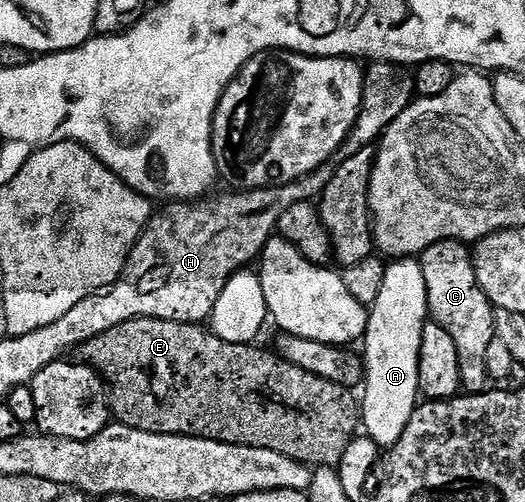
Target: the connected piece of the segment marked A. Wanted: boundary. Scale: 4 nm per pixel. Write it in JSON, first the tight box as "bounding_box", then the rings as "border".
{"bounding_box":[360,258,429,449],"border":[[[417,258],[393,260],[386,265],[382,287],[369,313],[364,337],[366,385],[360,397],[361,424],[363,432],[379,447],[391,449],[401,439],[420,401],[418,361],[429,313],[426,279]]]}

